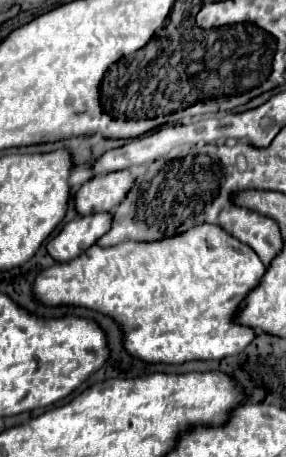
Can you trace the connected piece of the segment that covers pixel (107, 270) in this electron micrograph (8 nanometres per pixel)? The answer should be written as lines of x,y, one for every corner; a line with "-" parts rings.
200,224
174,238
156,242
122,242
116,246
90,246
84,254
70,262
54,264
38,274
34,294
40,302
58,306
74,304
100,310
116,318
124,330
124,348
146,362
182,364
190,360
220,360
236,356
254,338
256,330
234,322
240,302
248,296
258,280
266,274
260,256
238,238
230,236
222,226

